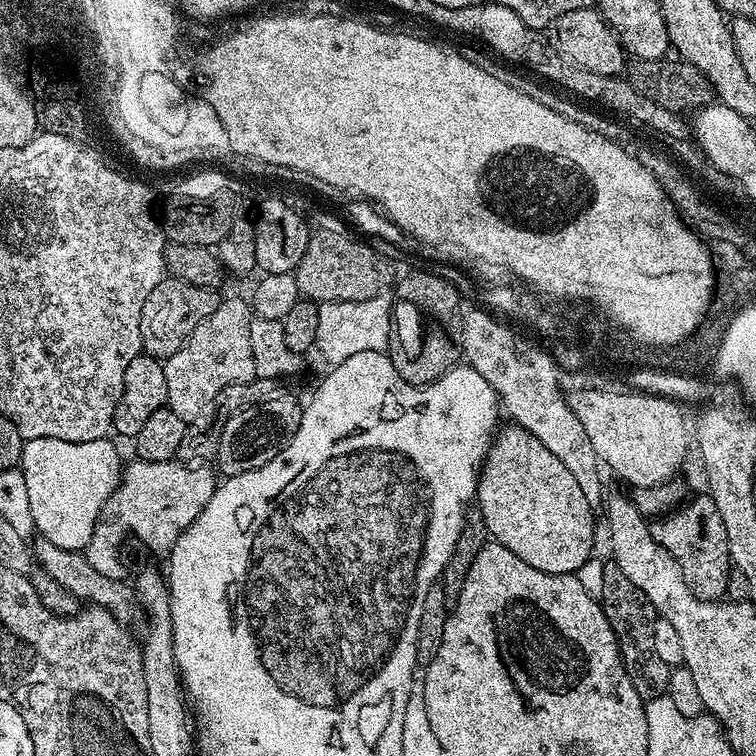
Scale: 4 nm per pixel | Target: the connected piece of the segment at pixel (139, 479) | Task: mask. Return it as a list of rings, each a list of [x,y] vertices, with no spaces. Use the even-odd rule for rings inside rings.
[[[132,458],[129,464],[127,461],[120,474],[120,485],[102,506],[94,534],[82,550],[86,562],[105,578],[124,580],[126,574],[120,547],[127,536],[133,536],[142,547],[152,552],[171,552],[180,535],[190,527],[194,518],[198,518],[198,514],[202,514],[206,502],[210,502],[216,493],[217,483],[217,473],[208,466],[193,466],[175,459],[150,462]]]

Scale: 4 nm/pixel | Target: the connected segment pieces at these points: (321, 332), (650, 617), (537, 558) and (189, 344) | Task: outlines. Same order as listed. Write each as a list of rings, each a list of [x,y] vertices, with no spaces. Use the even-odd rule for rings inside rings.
[[[381,294],[360,302],[339,300],[319,305],[315,351],[320,351],[332,366],[341,364],[353,354],[363,354],[366,350],[385,351],[392,338],[394,319],[394,304],[391,304],[386,297],[387,295]]]
[[[608,562],[604,566],[599,602],[606,614],[606,622],[610,622],[610,630],[614,630],[620,657],[626,666],[626,674],[630,674],[630,682],[634,682],[634,690],[638,690],[638,694],[644,697],[645,701],[665,695],[672,668],[662,662],[662,657],[654,647],[654,626],[658,617],[650,598],[646,598],[646,594],[642,594],[642,590],[638,590],[638,586],[634,586],[634,582],[626,578],[626,574],[622,574],[615,562]]]
[[[517,426],[501,427],[497,431],[488,455],[480,466],[480,478],[476,481],[475,507],[484,521],[484,528],[495,543],[506,546],[513,554],[518,554],[522,562],[534,566],[534,570],[546,570],[546,574],[561,576],[567,572],[575,574],[592,555],[592,543],[596,540],[596,520],[594,509],[586,502],[578,481],[536,438],[526,429]]]
[[[232,296],[221,299],[218,310],[210,314],[186,338],[186,342],[167,360],[163,361],[166,374],[167,405],[178,418],[193,420],[226,386],[248,384],[257,379],[254,370],[254,350],[250,350],[250,322],[254,313],[247,299]]]

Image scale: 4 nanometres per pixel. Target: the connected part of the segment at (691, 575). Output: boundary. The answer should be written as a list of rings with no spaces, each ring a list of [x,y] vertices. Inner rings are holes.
[[[701,494],[690,500],[651,521],[654,542],[666,549],[674,558],[674,562],[678,562],[678,570],[682,570],[682,578],[686,578],[686,586],[690,586],[692,593],[703,600],[719,600],[728,591],[728,576],[733,569],[726,542],[726,525],[718,514],[718,506],[714,506],[712,496]]]

